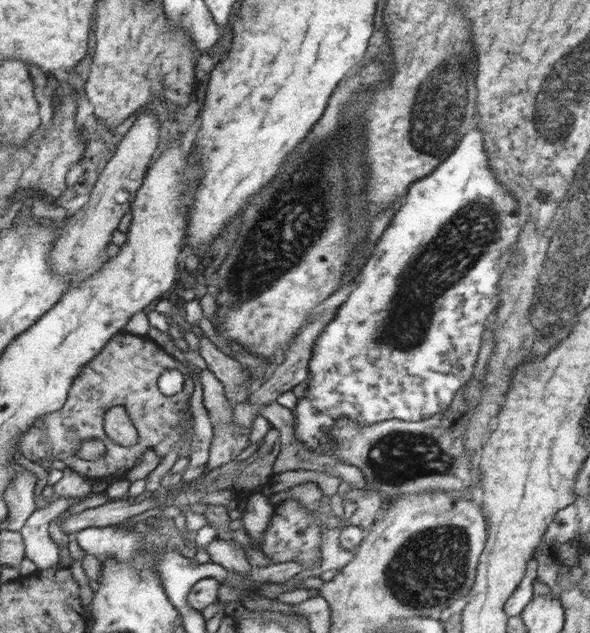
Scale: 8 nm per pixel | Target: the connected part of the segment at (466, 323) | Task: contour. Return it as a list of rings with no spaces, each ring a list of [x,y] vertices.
[[[481,129],[469,131],[461,139],[457,149],[444,162],[441,162],[441,165],[433,170],[433,173],[412,183],[408,194],[405,195],[405,201],[403,201],[401,209],[395,213],[390,225],[377,241],[374,248],[375,253],[367,259],[366,266],[357,276],[356,289],[351,291],[347,301],[338,307],[335,319],[331,321],[331,325],[322,332],[316,344],[313,345],[313,355],[311,355],[311,361],[309,361],[311,381],[304,395],[297,399],[296,407],[292,411],[292,416],[295,416],[295,434],[303,440],[303,445],[307,449],[317,453],[335,455],[337,447],[329,439],[329,430],[333,428],[333,424],[339,418],[351,418],[363,422],[365,426],[388,419],[412,422],[429,420],[435,414],[441,412],[441,409],[451,405],[455,395],[429,395],[429,393],[455,393],[473,373],[473,365],[477,362],[479,347],[481,347],[481,341],[483,341],[485,319],[489,317],[489,313],[497,305],[497,299],[491,299],[491,297],[495,297],[497,291],[499,291],[497,285],[499,285],[499,279],[502,278],[502,271],[500,271],[501,257],[505,256],[505,253],[510,253],[511,245],[518,241],[517,233],[521,231],[523,223],[527,221],[527,217],[523,217],[524,213],[519,213],[517,203],[518,199],[508,191],[501,180],[496,178],[496,171],[492,169],[488,152],[485,151],[484,135]]]

